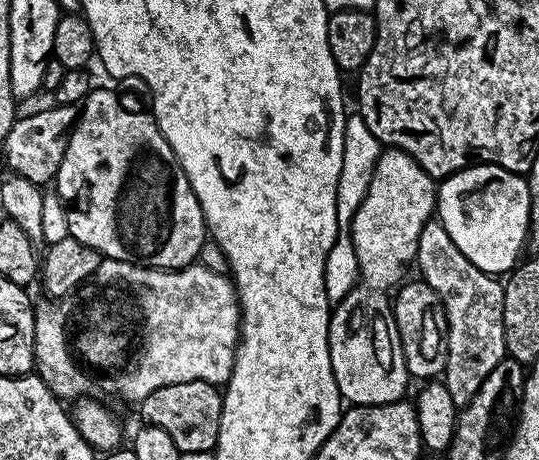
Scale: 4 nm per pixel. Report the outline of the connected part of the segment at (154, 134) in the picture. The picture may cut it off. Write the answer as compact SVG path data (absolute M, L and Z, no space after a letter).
M93 88L80 103L77 122L73 126L73 131L69 133L69 143L67 152L63 156L63 164L59 164L59 172L55 179L55 192L60 196L61 204L67 214L69 237L79 240L79 244L87 244L87 248L95 248L95 252L99 252L102 258L135 262L143 266L152 266L155 270L181 270L184 266L194 265L198 261L198 254L207 240L203 208L183 172L180 162L177 161L171 144L167 144L163 132L148 113L136 114L133 110L124 110L120 100L109 90Z

